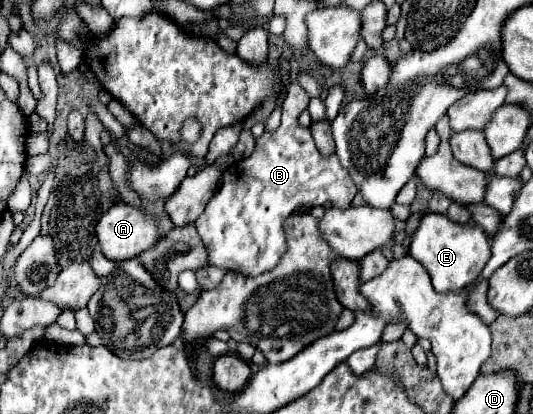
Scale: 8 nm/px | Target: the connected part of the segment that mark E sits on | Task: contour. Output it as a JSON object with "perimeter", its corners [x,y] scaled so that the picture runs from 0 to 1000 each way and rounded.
{"perimeter":[[[797,514],[786,548],[775,563],[767,611],[801,650],[820,708],[861,703],[887,684],[906,655],[910,635],[921,621],[921,592],[914,563],[891,539],[850,539],[839,519]]]}

